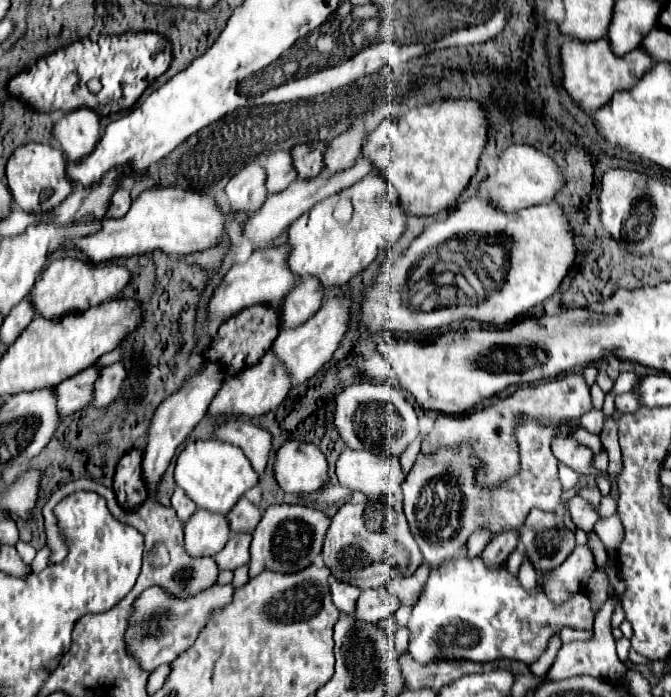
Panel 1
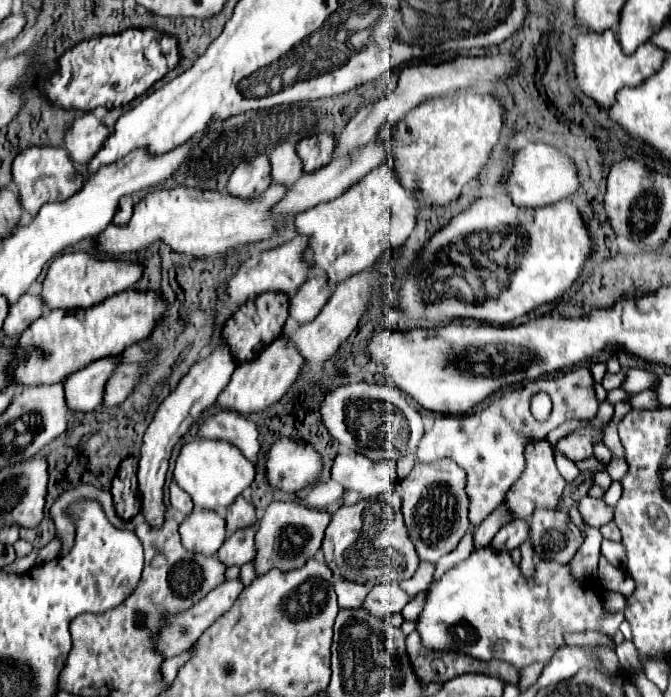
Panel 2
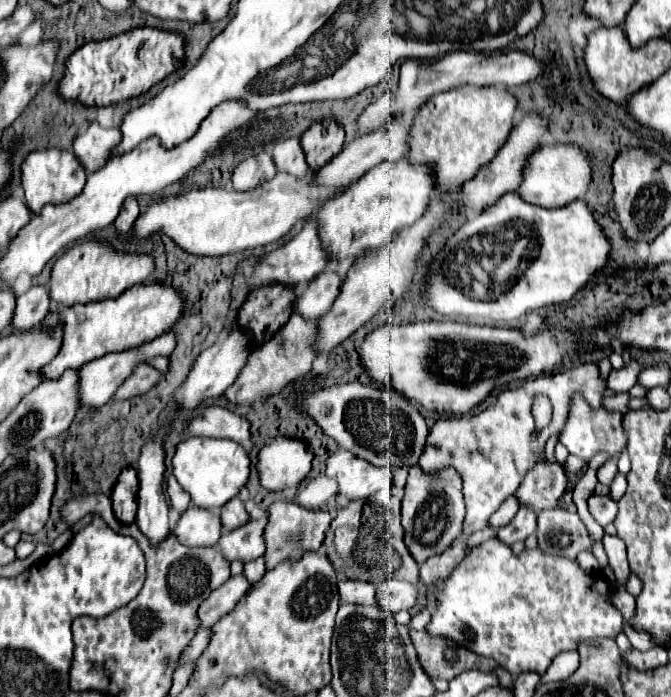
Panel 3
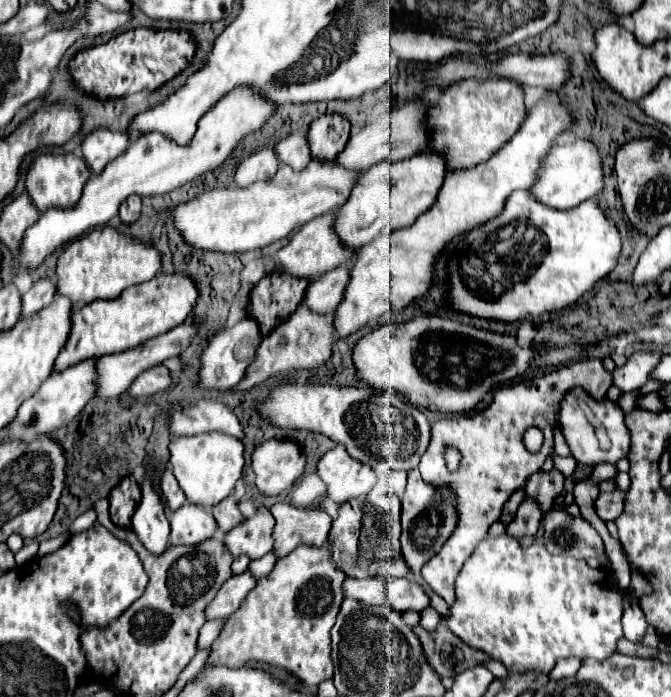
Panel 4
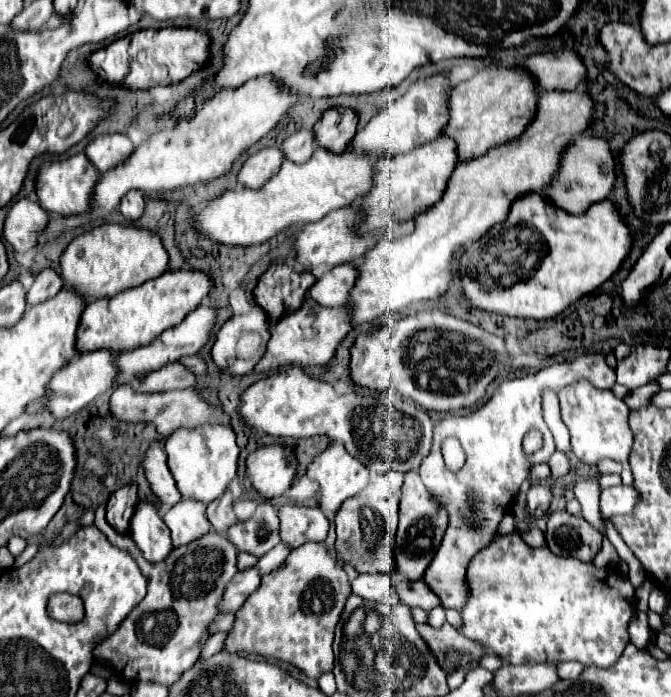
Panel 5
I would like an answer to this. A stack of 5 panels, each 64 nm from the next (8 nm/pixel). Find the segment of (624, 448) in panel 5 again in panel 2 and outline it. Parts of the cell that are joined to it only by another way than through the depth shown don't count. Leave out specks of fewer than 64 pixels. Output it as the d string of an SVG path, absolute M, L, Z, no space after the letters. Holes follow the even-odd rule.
M582 426L580 430L576 430L574 434L562 438L556 442L556 452L560 452L562 456L566 456L572 462L580 462L592 456L592 442L600 440L602 432L596 432L590 426Z

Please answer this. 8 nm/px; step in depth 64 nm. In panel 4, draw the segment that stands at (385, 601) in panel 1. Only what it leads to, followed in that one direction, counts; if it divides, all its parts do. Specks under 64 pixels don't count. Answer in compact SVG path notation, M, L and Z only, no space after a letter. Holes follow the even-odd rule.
M394 578L386 584L386 602L404 612L404 610L424 610L430 606L430 598L420 584L406 578Z

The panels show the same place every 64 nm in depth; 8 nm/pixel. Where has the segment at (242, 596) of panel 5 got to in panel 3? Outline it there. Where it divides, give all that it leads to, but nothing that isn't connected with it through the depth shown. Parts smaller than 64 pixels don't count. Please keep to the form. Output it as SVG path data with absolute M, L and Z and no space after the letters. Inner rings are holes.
M242 574L228 578L220 588L216 588L216 592L208 596L208 600L204 600L204 604L200 604L198 608L200 628L210 628L212 624L216 624L216 620L220 620L238 604L240 596L244 596L248 588L250 584Z

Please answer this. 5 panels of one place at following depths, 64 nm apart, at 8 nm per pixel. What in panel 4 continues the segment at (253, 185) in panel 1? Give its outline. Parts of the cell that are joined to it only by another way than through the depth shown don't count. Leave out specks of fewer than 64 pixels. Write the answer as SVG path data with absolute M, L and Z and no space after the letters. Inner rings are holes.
M270 148L258 150L254 154L250 154L246 160L240 162L234 180L240 188L246 188L258 180L268 180L276 174L278 170L278 158L276 152Z

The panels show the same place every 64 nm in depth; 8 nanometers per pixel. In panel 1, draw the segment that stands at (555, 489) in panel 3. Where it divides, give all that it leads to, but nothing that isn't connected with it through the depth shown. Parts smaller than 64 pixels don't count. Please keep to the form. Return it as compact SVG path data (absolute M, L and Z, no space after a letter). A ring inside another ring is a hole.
M524 416L520 428L516 428L520 472L504 480L504 484L496 484L492 494L484 492L484 488L476 484L476 468L480 468L480 460L472 460L468 448L460 448L460 452L452 452L452 448L436 448L436 452L430 452L428 456L418 454L406 482L402 484L402 492L404 514L424 560L438 566L442 560L458 556L460 548L476 530L488 530L492 538L496 532L520 528L532 508L558 510L562 486L558 480L558 460L550 452L550 442L560 434L562 426L576 428L578 424L578 418L560 420L558 424L536 424L536 420Z

